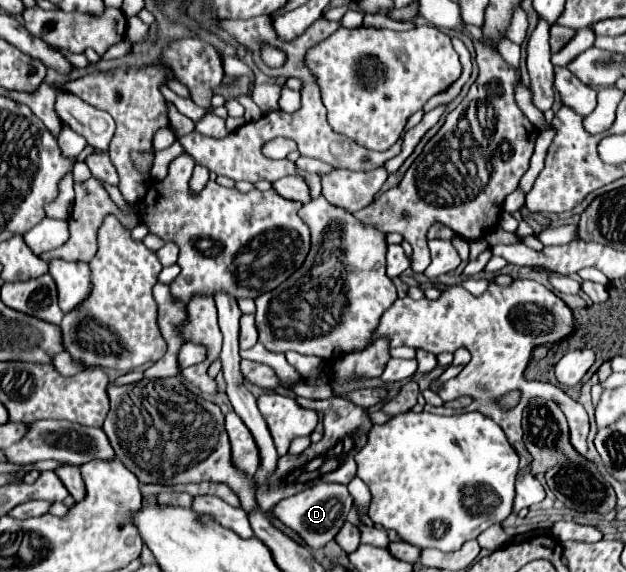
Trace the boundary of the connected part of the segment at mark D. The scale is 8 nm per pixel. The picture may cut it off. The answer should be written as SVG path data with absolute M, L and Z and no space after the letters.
M317 483L293 497L281 501L279 505L275 505L273 515L277 519L281 519L287 527L297 531L311 549L321 549L321 547L325 547L325 543L329 543L337 535L341 525L347 521L347 513L351 511L351 505L353 505L353 499L345 485Z

